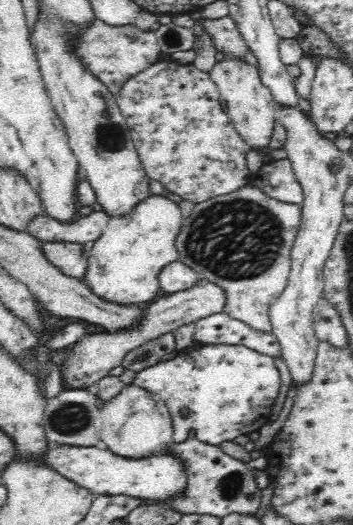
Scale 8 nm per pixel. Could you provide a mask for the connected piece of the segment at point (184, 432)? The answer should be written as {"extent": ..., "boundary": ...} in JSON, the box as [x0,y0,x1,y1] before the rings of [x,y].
{"extent":[131,344,282,446],"boundary":[[[240,344],[193,345],[179,352],[173,359],[164,359],[148,368],[136,370],[131,384],[157,394],[166,403],[171,415],[171,437],[175,442],[196,439],[219,446],[240,435],[255,437],[258,430],[269,421],[268,416],[282,386],[273,359],[270,355]]]}

